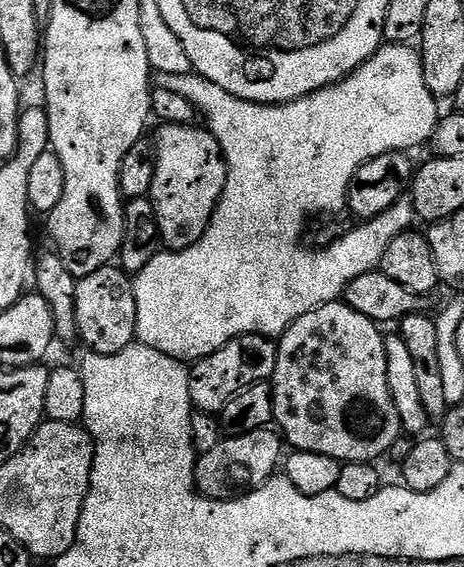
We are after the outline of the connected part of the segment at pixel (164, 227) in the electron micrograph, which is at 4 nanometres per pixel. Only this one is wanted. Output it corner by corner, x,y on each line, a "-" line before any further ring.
167,123
157,129
158,136
153,136
152,139
156,173
152,177
148,198
154,210
154,224
158,227
159,240
171,251
183,251
196,245
196,241
200,241
201,235
208,229
212,213
224,193
226,159
216,137
212,137
212,133
207,131
205,126

